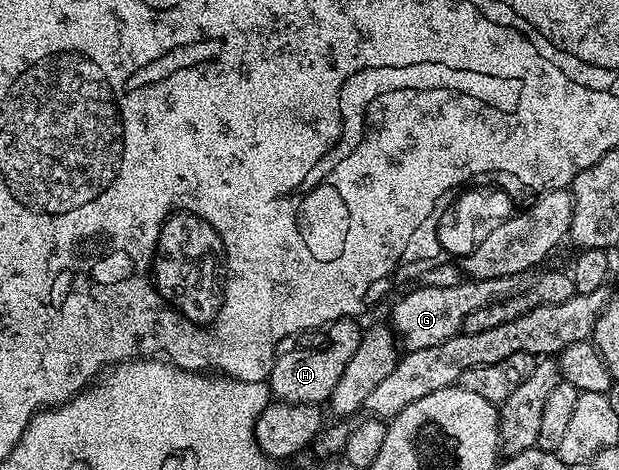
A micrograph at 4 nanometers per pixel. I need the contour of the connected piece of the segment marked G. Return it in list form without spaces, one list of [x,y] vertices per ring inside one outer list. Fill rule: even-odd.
[[[505,276],[504,278],[488,278],[487,280],[466,278],[456,286],[419,286],[395,302],[394,313],[391,314],[389,323],[395,331],[401,347],[406,352],[425,350],[428,346],[440,346],[440,342],[462,332],[462,323],[468,318],[468,314],[472,314],[472,310],[480,310],[489,304],[496,304],[519,295],[523,291],[522,282],[524,282],[522,276]]]

